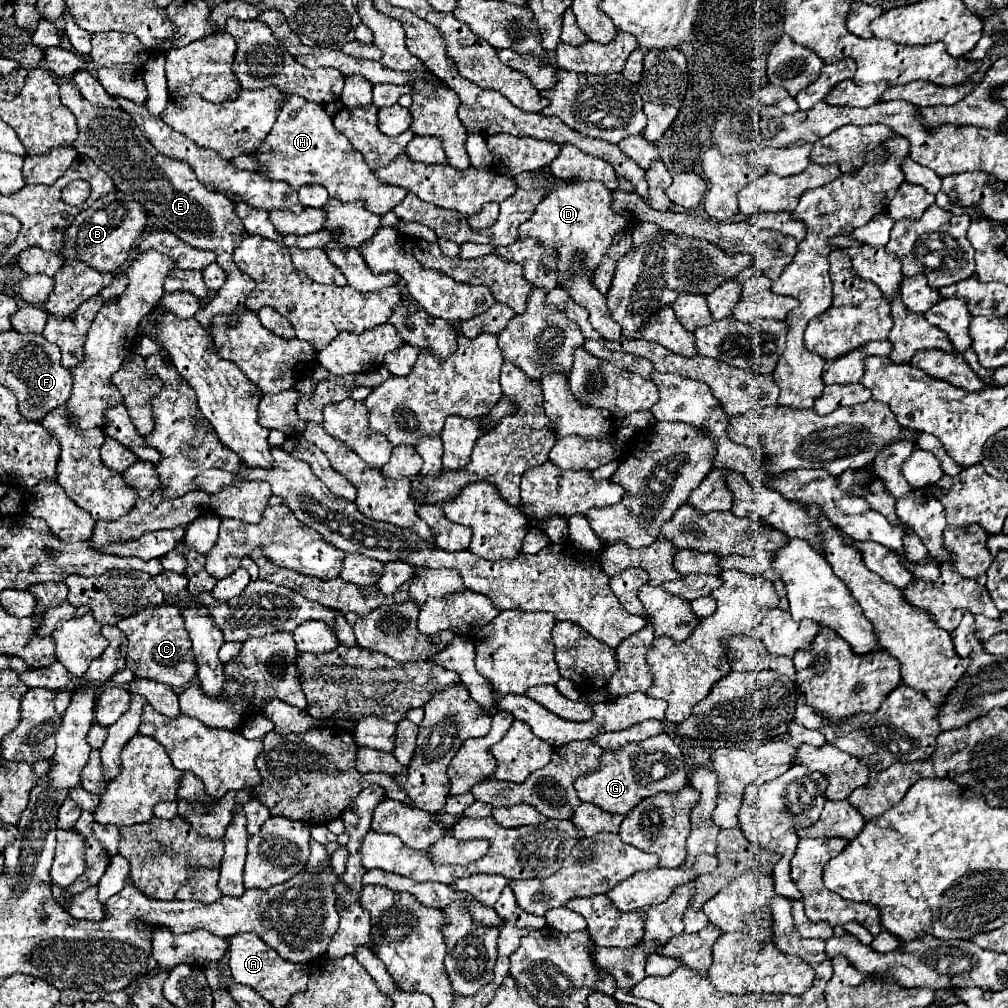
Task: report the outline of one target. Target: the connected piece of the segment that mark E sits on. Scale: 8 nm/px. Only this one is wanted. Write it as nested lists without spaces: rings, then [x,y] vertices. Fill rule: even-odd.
[[[72,83],[60,85],[60,99],[76,115],[78,137],[74,141],[74,149],[80,155],[90,157],[98,167],[102,167],[102,171],[112,177],[118,191],[122,191],[124,195],[132,195],[178,239],[190,243],[196,249],[216,253],[216,263],[224,269],[226,283],[222,291],[218,291],[216,297],[194,315],[194,319],[212,337],[212,319],[216,315],[236,319],[242,311],[248,309],[244,301],[256,287],[256,283],[234,263],[232,253],[248,235],[242,219],[234,211],[234,203],[226,195],[202,187],[190,165],[160,155],[126,111],[92,105]]]

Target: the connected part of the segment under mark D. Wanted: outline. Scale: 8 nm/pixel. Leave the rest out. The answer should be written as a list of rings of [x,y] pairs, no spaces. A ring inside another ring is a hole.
[[[574,181],[566,187],[552,191],[544,197],[534,215],[520,225],[518,239],[532,237],[542,247],[550,247],[558,253],[558,285],[566,289],[566,293],[574,299],[574,303],[586,307],[590,311],[592,327],[602,335],[602,339],[616,341],[622,337],[618,323],[612,319],[610,309],[606,305],[606,297],[594,287],[594,271],[602,263],[610,243],[616,235],[628,229],[628,221],[610,209],[612,193],[594,181]]]

